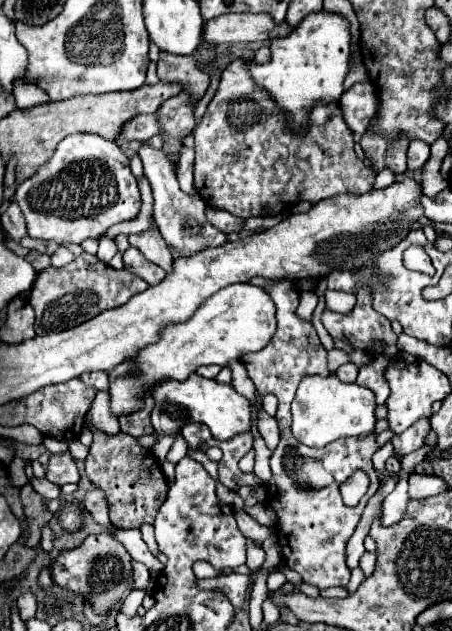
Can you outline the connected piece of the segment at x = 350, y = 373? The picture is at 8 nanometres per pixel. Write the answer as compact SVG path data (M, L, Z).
M345 363L345 365L341 365L341 367L337 369L335 375L337 375L341 381L345 381L345 383L353 383L355 377L357 377L357 365L355 365L355 363Z

